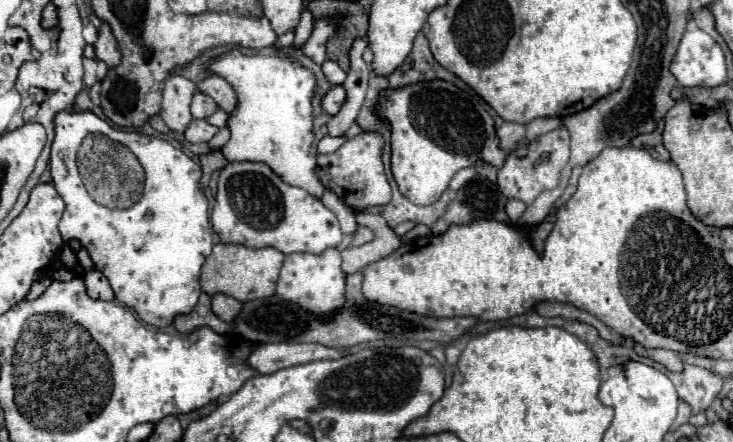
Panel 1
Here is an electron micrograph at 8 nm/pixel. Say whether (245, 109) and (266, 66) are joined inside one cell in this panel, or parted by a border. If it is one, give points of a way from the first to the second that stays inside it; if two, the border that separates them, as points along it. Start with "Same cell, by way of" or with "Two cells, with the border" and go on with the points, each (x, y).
Same cell, by way of (252, 86)

